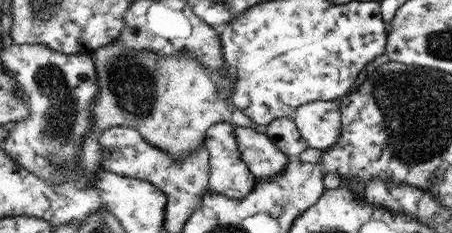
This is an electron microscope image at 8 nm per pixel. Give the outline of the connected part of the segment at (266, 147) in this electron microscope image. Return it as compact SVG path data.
M235 126L235 138L244 163L258 177L258 180L279 174L292 157L282 153L280 148L266 135L251 127Z

